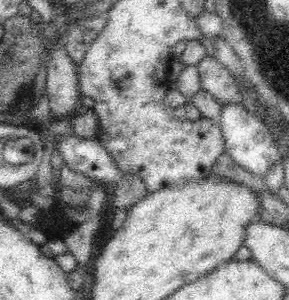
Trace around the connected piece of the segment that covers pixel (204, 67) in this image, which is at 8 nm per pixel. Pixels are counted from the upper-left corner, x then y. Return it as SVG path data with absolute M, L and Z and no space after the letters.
M205 56L197 65L201 90L208 92L220 105L244 104L244 94L231 73L214 57Z

